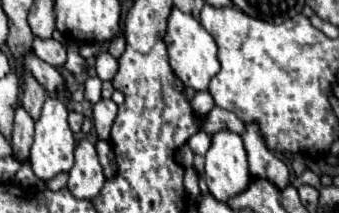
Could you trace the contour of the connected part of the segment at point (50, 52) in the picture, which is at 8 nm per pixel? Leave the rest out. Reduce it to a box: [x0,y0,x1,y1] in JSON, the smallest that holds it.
[33,38,67,68]

